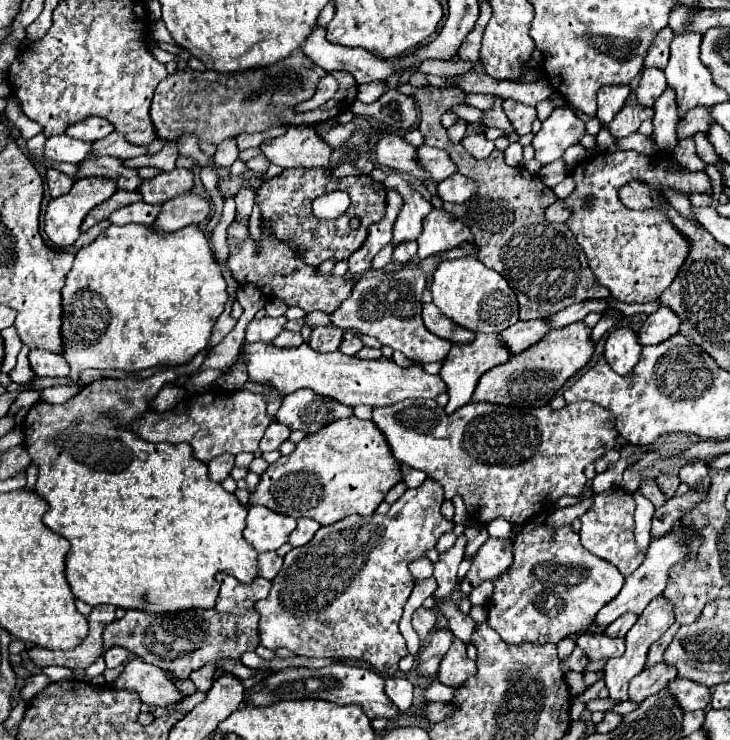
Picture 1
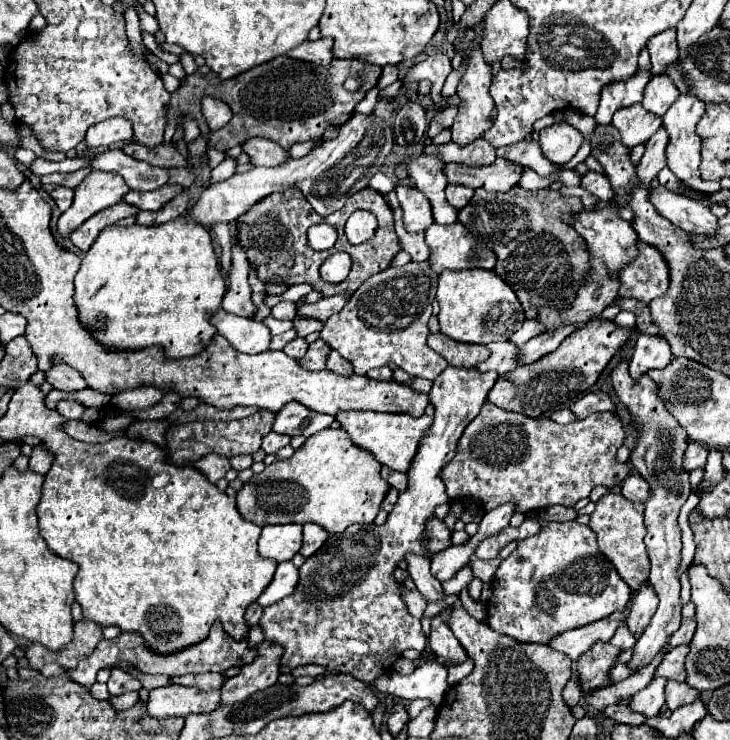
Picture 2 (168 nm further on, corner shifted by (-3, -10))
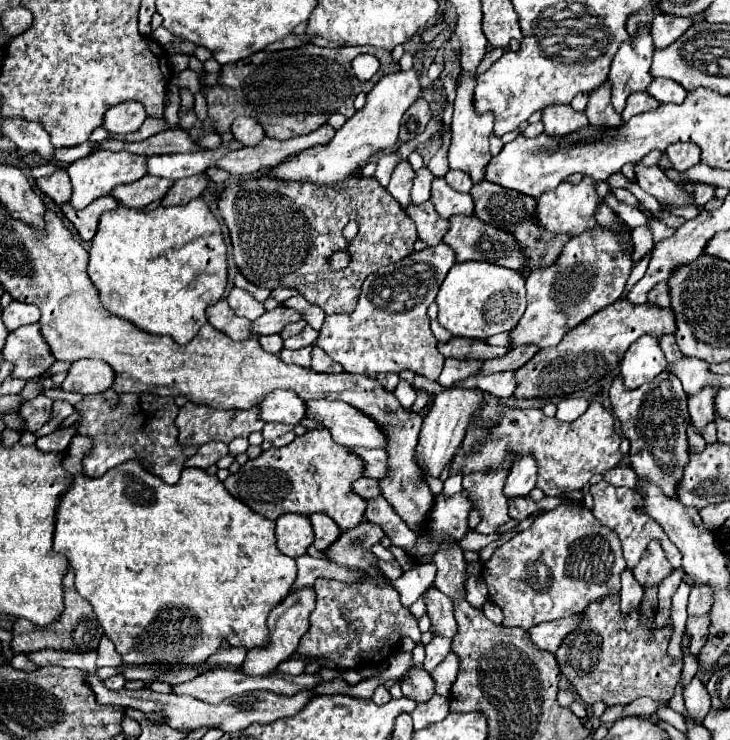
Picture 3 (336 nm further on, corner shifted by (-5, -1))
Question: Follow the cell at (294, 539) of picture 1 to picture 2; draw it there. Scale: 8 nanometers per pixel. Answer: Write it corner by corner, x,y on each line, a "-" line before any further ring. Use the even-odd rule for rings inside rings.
305,524
303,526
303,546
301,546
299,554
305,556
305,558
315,554
323,546
327,536
329,536
327,530
323,530
321,526
317,526
317,524

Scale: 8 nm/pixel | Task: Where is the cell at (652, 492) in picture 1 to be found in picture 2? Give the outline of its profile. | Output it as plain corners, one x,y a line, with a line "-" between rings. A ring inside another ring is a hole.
631,474
625,478
623,482
623,490
621,494
633,502
647,502
649,500
649,484
645,484
645,480
641,478
641,474

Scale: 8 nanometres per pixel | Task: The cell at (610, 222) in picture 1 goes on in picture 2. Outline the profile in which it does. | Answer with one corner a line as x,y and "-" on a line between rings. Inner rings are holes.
637,240
639,256
621,268
619,298
635,298
649,304
653,298
661,298
669,290
669,264
655,246

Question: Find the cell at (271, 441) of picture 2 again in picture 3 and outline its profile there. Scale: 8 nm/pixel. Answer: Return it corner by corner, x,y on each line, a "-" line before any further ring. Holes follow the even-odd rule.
265,423
265,427
263,427
263,437
265,437
267,441
273,441
275,437
281,437
281,435
285,435
285,433
289,433
289,431
293,431
291,425
285,425
285,423

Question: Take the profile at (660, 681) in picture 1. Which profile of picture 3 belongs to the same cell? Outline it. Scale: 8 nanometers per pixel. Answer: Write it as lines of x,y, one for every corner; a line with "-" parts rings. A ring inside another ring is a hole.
689,617
687,619
687,631
691,635
691,653
697,655
701,647
707,641
707,629
709,629
709,617

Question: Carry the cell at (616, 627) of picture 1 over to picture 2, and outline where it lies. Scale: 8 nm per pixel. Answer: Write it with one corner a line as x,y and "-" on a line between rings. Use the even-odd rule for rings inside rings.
645,582
633,592
633,608
631,608
631,614
629,614
627,622
625,622
629,626
629,632
633,636
643,634
645,626
649,626
655,610
657,610
655,590
653,590
653,586
649,582

